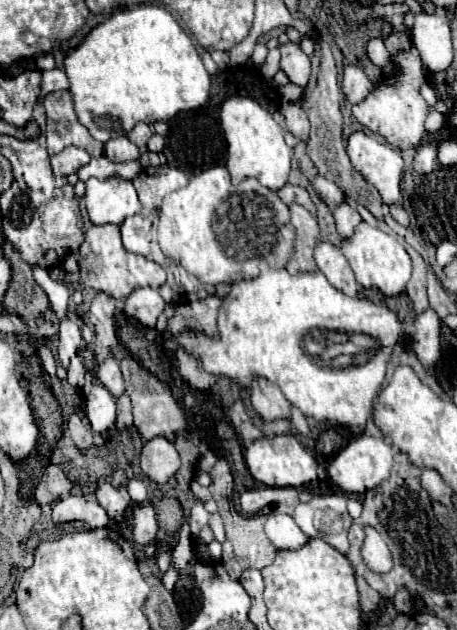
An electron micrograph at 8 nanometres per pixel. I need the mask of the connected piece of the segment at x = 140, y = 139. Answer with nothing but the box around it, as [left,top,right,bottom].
[127,122,153,148]

